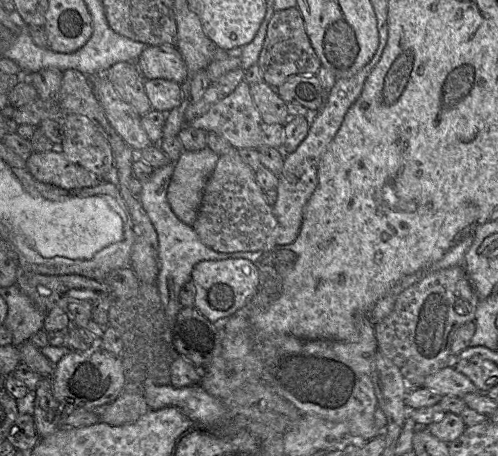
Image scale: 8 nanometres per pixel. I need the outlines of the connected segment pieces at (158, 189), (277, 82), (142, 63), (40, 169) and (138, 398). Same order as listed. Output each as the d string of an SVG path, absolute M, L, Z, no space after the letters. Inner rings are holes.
M171 162L164 167L154 169L147 179L140 180L142 183L142 192L139 196L139 201L158 236L159 273L157 287L166 318L172 331L172 338L177 315L183 308L179 300L179 294L182 287L191 281L192 270L197 263L207 260L244 258L257 265L257 262L264 253L263 251L222 253L212 250L203 244L193 228L184 224L176 217L167 201L167 191L174 168L175 162Z
M297 7L274 13L268 24L266 38L257 65L262 72L264 82L273 88L281 86L293 75L317 74L321 62L310 43L304 20Z
M170 44L148 45L138 57L136 67L145 80L161 78L181 84L187 77L178 48Z
M62 152L33 153L26 165L38 181L65 190L98 186L103 181L81 166L70 162Z
M121 391L114 401L107 405L100 421L111 426L136 422L150 410L143 395Z

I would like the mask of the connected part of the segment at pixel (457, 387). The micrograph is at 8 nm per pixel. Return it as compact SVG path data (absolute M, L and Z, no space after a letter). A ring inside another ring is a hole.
M445 366L441 370L426 377L424 388L428 388L442 396L452 395L463 397L468 393L477 392L477 387L455 367Z

